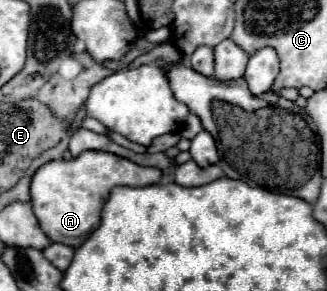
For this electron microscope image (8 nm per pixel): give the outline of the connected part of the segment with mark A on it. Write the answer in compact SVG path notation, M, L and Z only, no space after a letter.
M85 151L77 159L69 161L57 159L49 161L49 165L43 165L33 175L31 205L35 217L39 219L41 229L45 229L51 241L69 247L79 247L101 225L101 209L113 187L117 185L145 187L145 185L155 185L161 179L163 173L155 167L141 167L113 153Z

